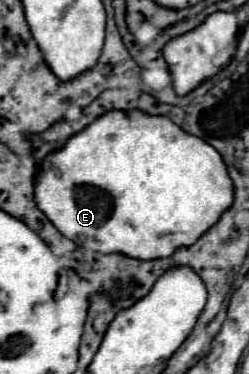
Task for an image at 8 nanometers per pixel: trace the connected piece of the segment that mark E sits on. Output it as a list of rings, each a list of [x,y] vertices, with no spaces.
[[[111,110],[109,114],[103,114],[101,118],[97,118],[97,122],[89,124],[83,132],[69,138],[65,148],[61,148],[61,150],[49,154],[49,158],[45,158],[45,162],[41,164],[41,170],[37,174],[37,182],[35,182],[35,202],[37,202],[39,210],[53,222],[53,226],[59,232],[65,238],[73,240],[81,248],[101,252],[101,254],[119,252],[119,254],[139,258],[139,260],[157,260],[157,258],[169,258],[177,248],[193,246],[201,238],[201,234],[205,234],[213,224],[217,224],[221,214],[225,210],[229,210],[233,204],[233,182],[227,174],[227,166],[225,166],[221,154],[211,144],[207,144],[203,138],[183,132],[177,124],[173,124],[165,116],[149,116],[141,110],[129,110],[129,112]]]

